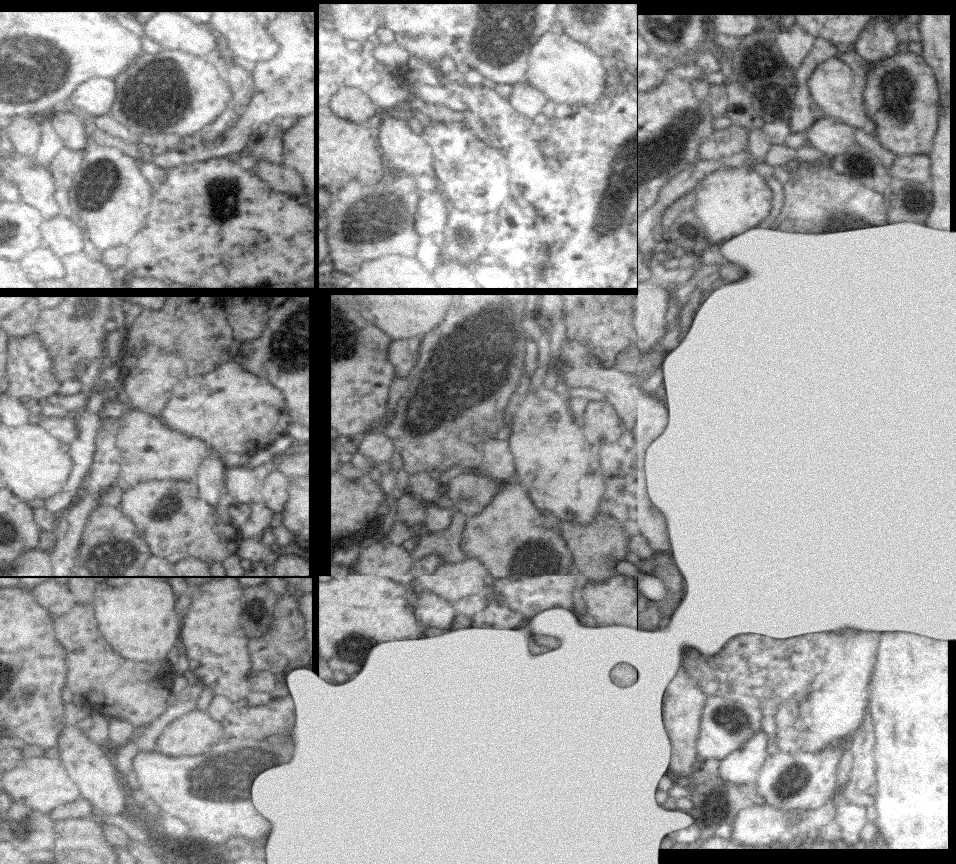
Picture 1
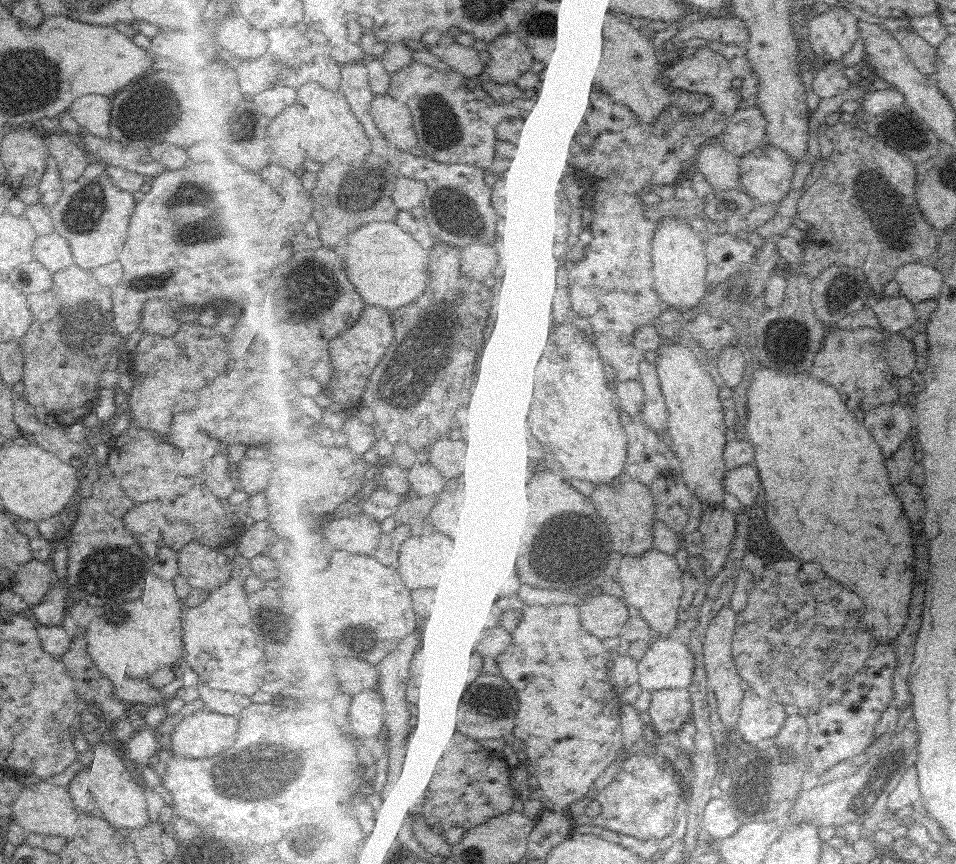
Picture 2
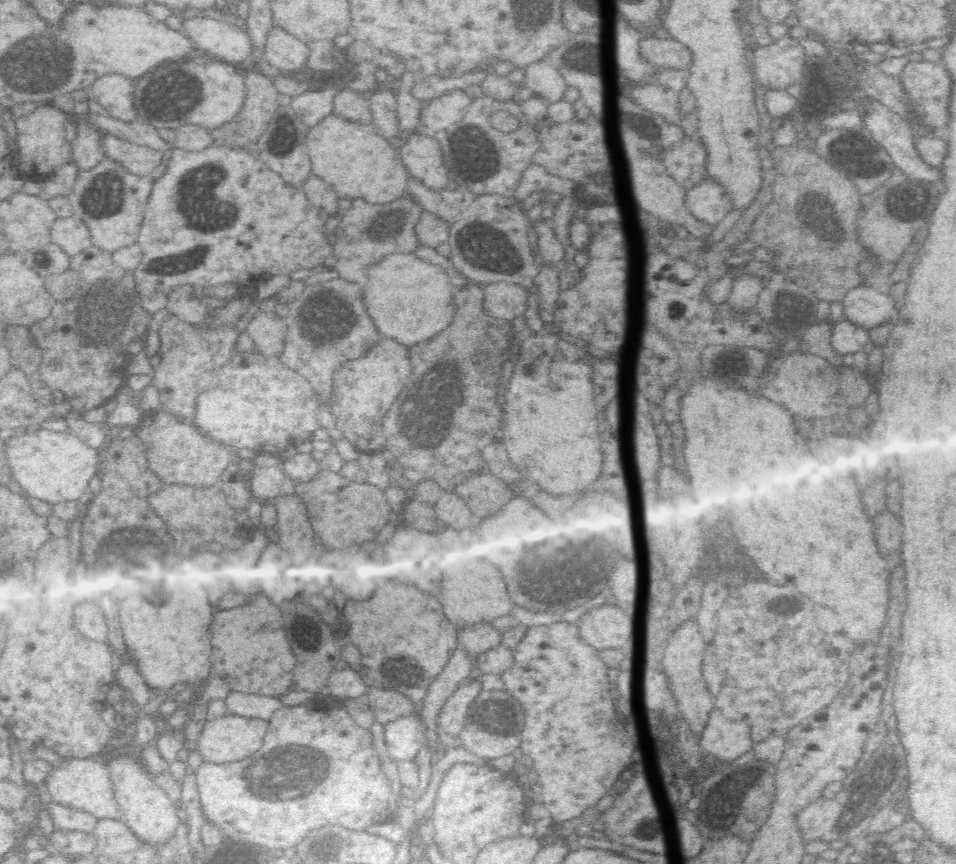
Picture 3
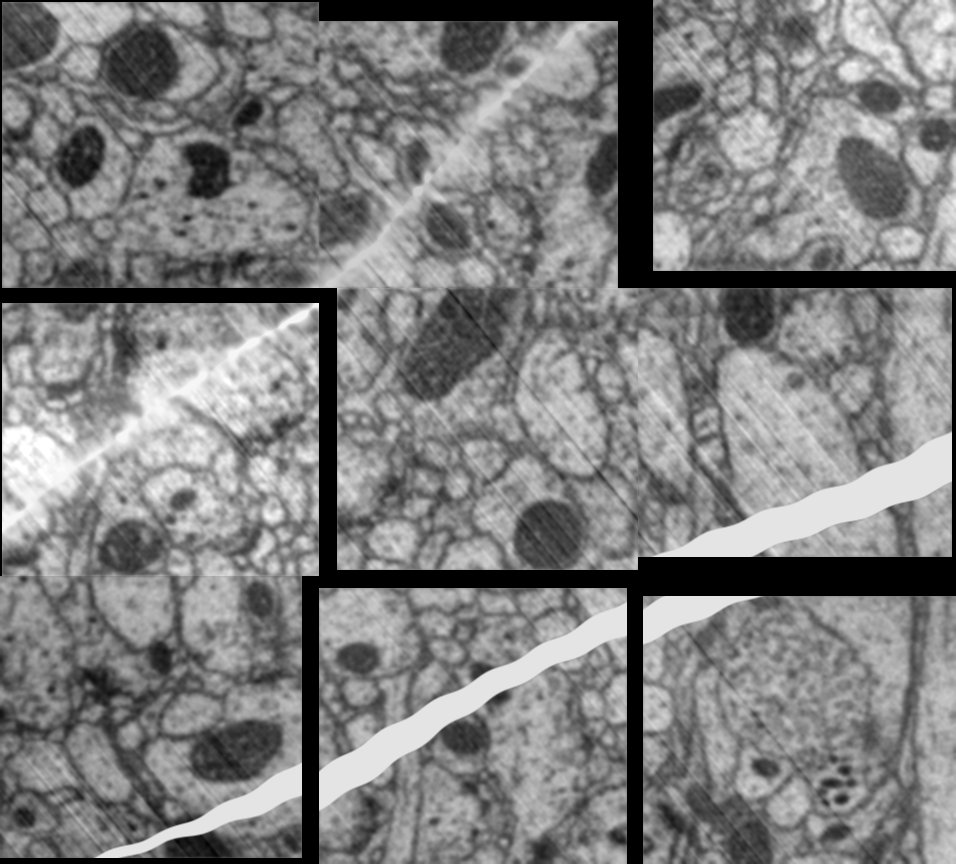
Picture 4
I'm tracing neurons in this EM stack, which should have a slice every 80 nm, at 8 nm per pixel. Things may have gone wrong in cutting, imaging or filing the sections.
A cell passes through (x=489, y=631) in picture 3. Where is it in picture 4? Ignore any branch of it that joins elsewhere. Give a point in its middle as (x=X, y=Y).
(x=433, y=622)

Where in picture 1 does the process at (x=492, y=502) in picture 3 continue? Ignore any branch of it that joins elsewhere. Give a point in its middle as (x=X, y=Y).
(x=468, y=493)

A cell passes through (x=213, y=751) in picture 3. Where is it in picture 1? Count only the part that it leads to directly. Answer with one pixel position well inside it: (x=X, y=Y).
(x=193, y=733)

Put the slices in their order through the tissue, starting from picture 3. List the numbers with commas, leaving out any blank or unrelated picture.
3, 2, 4, 1

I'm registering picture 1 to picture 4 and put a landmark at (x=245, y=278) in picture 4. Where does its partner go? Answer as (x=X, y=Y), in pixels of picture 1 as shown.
(x=256, y=307)

